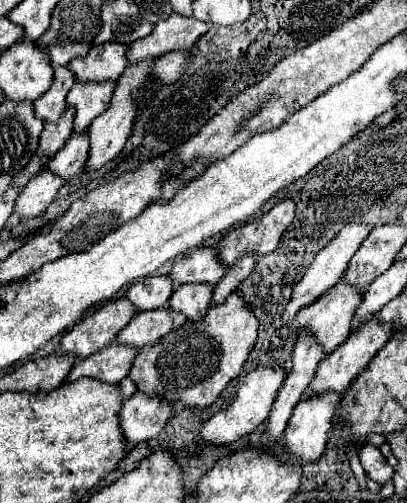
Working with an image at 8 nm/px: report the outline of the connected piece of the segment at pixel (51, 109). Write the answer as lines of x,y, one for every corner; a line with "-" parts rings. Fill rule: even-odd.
57,68
51,88
35,102
35,116
43,122
57,122
67,108
65,96
73,84
73,74
69,74
65,68

